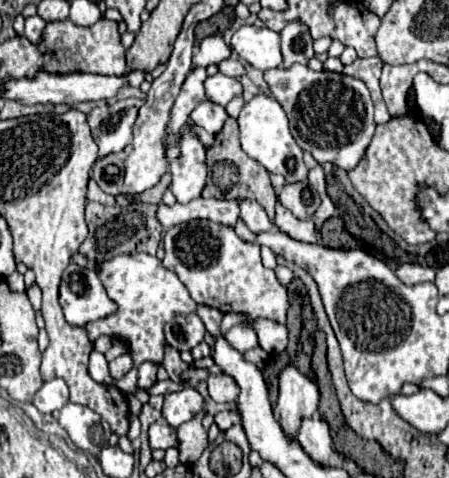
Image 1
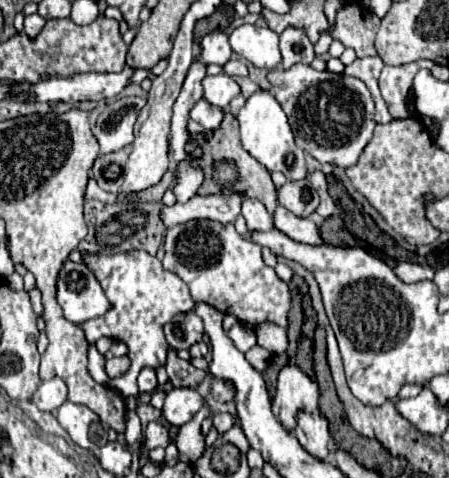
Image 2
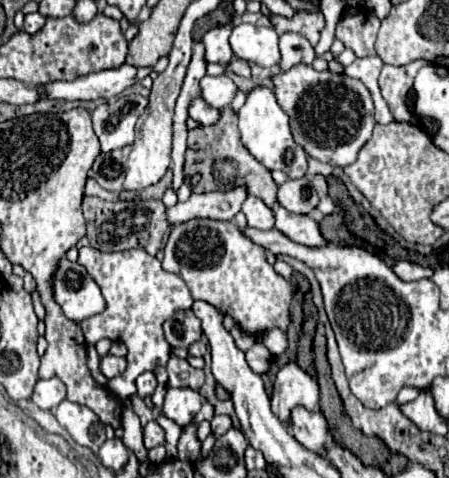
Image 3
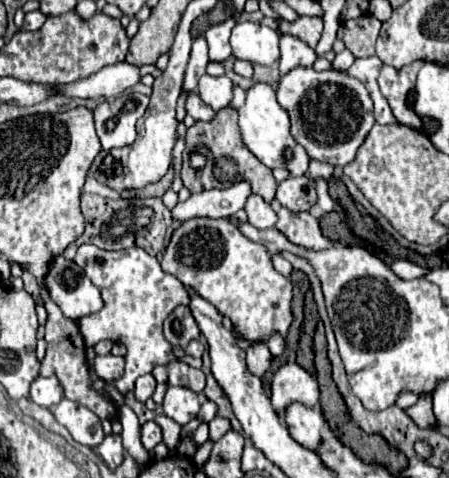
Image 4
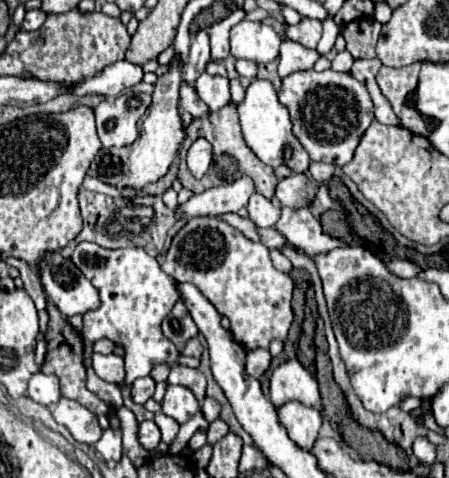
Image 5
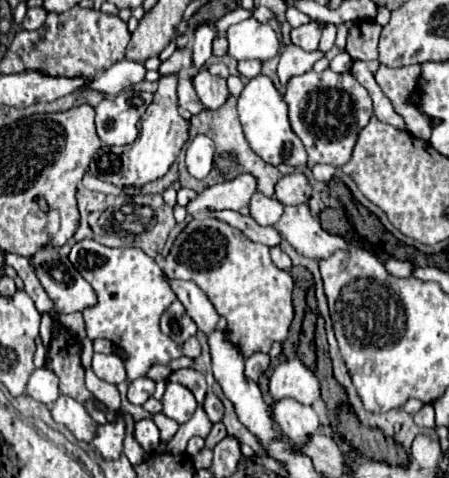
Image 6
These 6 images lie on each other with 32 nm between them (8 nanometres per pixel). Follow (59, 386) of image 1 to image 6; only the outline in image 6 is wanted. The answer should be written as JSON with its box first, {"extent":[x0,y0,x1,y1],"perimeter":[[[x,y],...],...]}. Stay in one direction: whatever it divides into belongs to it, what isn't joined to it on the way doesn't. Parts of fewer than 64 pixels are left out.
{"extent":[26,368,60,406],"perimeter":[[[38,368],[30,380],[28,380],[28,386],[26,386],[26,394],[32,396],[34,400],[50,406],[58,400],[60,396],[60,390],[58,390],[58,380],[56,380],[56,374],[54,372],[48,372],[46,368]]]}

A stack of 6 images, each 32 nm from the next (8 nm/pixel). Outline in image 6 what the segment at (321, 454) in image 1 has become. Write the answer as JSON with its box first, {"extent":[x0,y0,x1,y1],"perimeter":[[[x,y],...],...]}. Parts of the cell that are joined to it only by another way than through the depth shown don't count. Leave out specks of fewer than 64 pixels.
{"extent":[272,400,320,446],"perimeter":[[[280,400],[272,404],[272,412],[280,430],[298,446],[306,446],[312,434],[320,428],[320,420],[314,408],[304,406],[296,400]]]}

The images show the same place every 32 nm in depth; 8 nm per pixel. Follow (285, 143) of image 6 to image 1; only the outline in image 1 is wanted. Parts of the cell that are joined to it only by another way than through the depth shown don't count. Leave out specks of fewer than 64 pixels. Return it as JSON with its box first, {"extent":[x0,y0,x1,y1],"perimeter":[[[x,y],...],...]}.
{"extent":[238,94,308,184],"perimeter":[[[258,94],[242,108],[242,112],[238,116],[238,124],[240,124],[242,150],[250,158],[260,162],[270,174],[284,176],[284,180],[288,184],[302,182],[308,178],[308,168],[302,160],[302,148],[292,138],[290,128],[288,128],[288,118],[286,118],[284,110],[280,108],[280,104],[276,104],[276,100],[272,100],[270,96]]]}

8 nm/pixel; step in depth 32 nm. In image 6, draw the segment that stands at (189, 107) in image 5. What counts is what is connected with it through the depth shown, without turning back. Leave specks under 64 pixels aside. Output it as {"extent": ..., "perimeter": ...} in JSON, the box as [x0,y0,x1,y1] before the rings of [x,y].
{"extent":[178,78,204,114],"perimeter":[[[180,78],[178,84],[178,100],[180,100],[180,108],[188,110],[190,114],[200,114],[204,110],[204,104],[198,100],[196,90],[192,88],[188,78]]]}

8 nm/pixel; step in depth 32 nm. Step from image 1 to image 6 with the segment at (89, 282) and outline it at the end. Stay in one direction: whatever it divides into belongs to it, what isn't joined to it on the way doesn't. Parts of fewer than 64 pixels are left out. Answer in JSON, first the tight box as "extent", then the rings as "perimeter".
{"extent":[32,248,96,312],"perimeter":[[[44,248],[44,252],[38,252],[32,258],[32,266],[58,312],[82,312],[96,304],[94,288],[74,266],[70,270],[70,260],[62,258],[56,248]]]}

